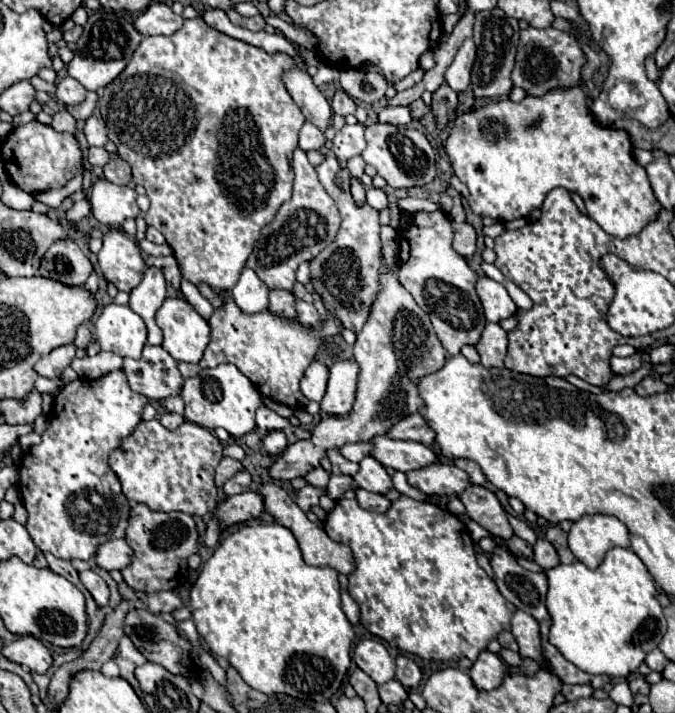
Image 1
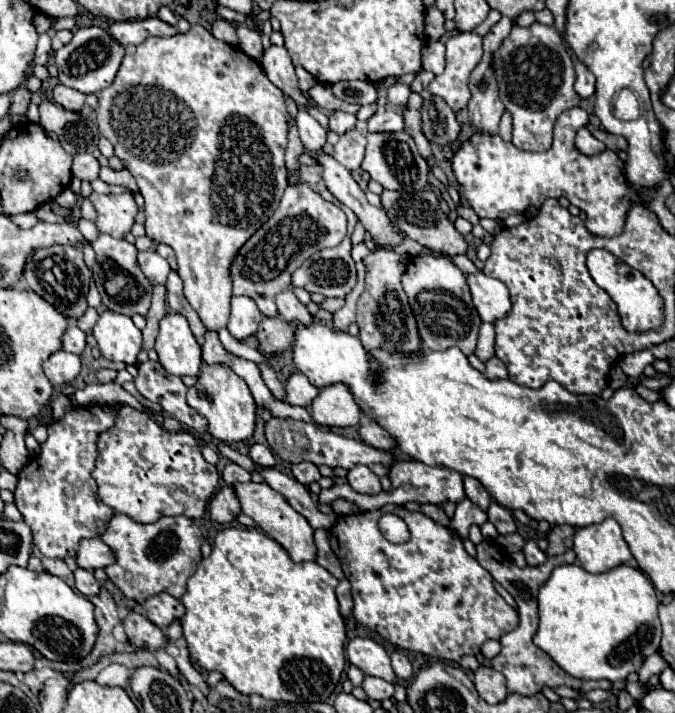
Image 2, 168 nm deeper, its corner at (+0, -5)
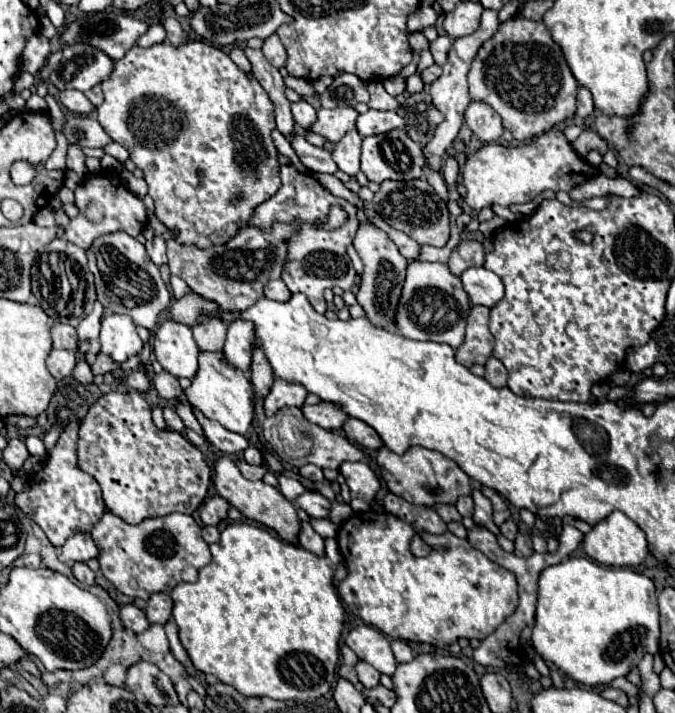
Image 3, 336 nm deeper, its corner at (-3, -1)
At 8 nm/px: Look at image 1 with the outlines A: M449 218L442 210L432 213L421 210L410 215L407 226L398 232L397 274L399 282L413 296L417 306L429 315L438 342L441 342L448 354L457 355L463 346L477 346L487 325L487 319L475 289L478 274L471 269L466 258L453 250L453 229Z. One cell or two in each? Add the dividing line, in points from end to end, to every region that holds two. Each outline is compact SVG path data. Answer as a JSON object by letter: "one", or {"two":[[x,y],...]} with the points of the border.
{"A":"one"}

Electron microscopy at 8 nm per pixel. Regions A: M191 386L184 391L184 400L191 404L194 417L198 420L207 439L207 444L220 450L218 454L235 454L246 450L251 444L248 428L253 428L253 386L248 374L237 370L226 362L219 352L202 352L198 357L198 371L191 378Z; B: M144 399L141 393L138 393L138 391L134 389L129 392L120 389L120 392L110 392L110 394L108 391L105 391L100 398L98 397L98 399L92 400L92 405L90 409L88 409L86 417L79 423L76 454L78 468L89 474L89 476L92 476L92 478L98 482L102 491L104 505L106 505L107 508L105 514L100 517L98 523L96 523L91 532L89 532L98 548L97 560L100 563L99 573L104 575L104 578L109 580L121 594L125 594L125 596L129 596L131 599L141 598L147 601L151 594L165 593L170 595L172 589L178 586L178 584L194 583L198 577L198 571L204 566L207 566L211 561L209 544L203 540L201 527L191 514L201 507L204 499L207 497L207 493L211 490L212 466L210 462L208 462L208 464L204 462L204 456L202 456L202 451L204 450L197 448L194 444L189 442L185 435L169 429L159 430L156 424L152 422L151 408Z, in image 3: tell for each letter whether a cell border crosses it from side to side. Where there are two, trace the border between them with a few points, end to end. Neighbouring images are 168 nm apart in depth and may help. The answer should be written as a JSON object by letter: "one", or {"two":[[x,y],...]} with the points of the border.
{"A":{"two":[[193,409],[197,409],[203,415],[215,420],[230,431],[247,435]]},"B":{"two":[[107,511],[133,524],[145,517],[172,512],[190,515]]}}

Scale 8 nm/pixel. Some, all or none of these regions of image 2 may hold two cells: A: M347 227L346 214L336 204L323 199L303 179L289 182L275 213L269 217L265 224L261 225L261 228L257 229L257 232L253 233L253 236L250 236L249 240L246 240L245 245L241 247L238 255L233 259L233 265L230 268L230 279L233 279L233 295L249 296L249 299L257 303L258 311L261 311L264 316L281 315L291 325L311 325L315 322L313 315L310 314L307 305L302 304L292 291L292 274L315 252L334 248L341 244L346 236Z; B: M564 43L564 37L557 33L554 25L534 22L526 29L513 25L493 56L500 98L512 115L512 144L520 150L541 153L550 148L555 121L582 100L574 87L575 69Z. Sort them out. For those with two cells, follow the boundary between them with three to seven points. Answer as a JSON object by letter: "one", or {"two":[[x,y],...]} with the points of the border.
{"A":{"two":[[291,289],[286,288],[275,297],[278,314]]},"B":"one"}

